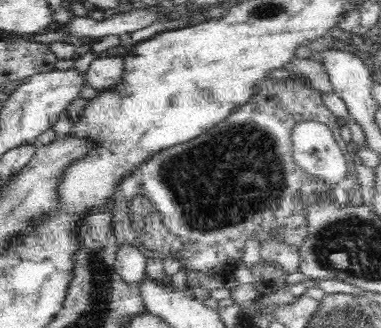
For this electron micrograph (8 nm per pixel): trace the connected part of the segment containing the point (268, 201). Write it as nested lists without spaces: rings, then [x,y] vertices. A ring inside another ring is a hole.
[[[265,77],[256,85],[249,101],[238,105],[223,121],[206,129],[193,141],[153,155],[121,181],[110,217],[118,249],[126,245],[123,233],[126,209],[140,196],[151,202],[169,233],[183,244],[182,251],[174,258],[188,271],[197,271],[207,277],[214,272],[223,273],[224,265],[235,264],[245,255],[251,237],[257,237],[262,244],[269,239],[278,239],[299,250],[309,233],[307,208],[313,200],[325,195],[339,208],[358,207],[363,203],[355,166],[349,155],[349,181],[339,187],[323,185],[294,163],[292,129],[297,123],[306,121],[329,127],[343,147],[343,153],[345,149],[352,149],[352,144],[345,145],[339,137],[339,120],[323,103],[322,91],[301,80]],[[278,225],[287,226],[287,233],[279,234]]]

